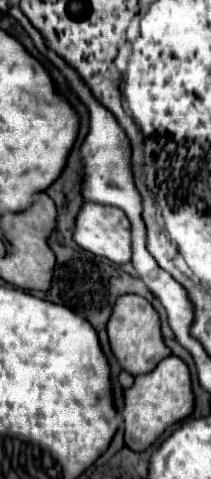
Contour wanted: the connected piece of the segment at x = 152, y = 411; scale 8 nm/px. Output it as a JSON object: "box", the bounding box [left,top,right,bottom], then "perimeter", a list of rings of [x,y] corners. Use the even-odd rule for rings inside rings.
{"box":[125,356,195,450],"perimeter":[[[169,356],[159,366],[143,376],[135,378],[135,384],[125,390],[125,444],[135,450],[147,450],[169,426],[191,416],[195,410],[195,394],[191,384],[189,366],[177,358]]]}

